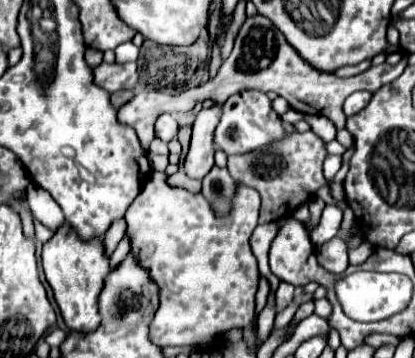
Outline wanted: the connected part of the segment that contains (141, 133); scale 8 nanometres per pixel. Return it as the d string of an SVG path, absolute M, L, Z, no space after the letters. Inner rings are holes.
M193 88L177 96L167 96L161 92L137 92L131 102L119 108L119 122L135 128L141 144L149 150L151 140L155 138L155 120L161 112L181 112L191 110L195 104Z

